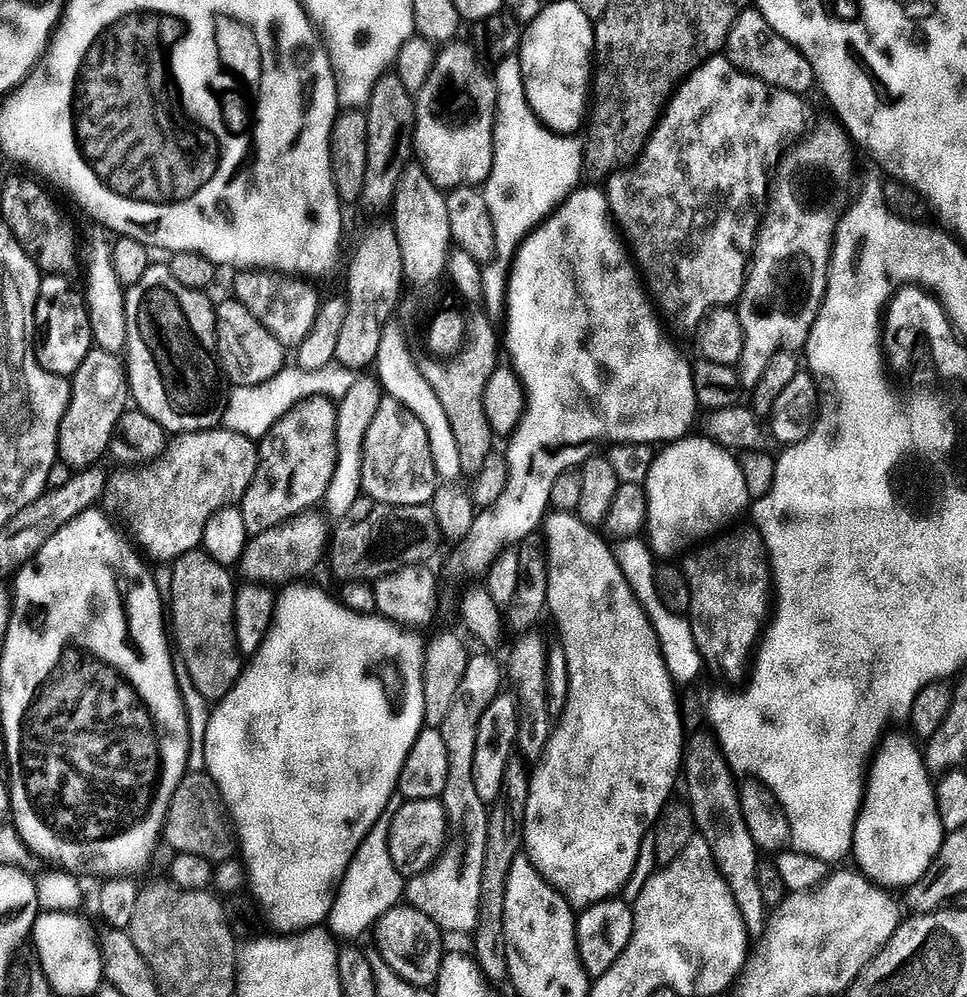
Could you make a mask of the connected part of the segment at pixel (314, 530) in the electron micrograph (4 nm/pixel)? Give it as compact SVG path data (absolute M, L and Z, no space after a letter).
M312 510L306 511L266 534L251 537L238 563L238 570L248 578L246 580L261 586L287 586L308 578L319 566L320 559L325 559L330 538L329 529L324 526L325 517L316 514Z

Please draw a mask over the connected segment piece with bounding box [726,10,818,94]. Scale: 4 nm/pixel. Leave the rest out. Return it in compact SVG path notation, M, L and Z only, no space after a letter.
M759 10L743 12L738 22L734 22L726 45L726 55L740 71L756 76L772 87L801 94L808 94L812 87L817 87L818 73L812 61L806 59L790 41L782 38L782 34L778 34L778 30L766 22Z

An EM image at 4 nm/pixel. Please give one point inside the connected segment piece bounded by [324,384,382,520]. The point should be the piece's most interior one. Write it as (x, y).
(355, 413)

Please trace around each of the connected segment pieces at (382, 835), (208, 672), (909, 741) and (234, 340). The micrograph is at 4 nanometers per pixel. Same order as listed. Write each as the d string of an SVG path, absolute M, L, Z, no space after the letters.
M399 792L392 796L387 809L380 816L380 820L372 828L371 834L359 845L349 861L347 874L332 904L328 919L329 931L337 938L352 942L360 937L397 907L406 892L406 882L403 873L394 866L390 858L389 836L390 826L397 816L398 810L404 805L405 798Z
M204 550L188 552L171 565L172 600L170 596L170 628L174 633L174 648L179 659L186 664L192 679L191 687L204 700L219 702L234 690L246 667L236 636L236 599L238 584L232 581L232 572L215 561Z
M908 732L892 735L889 733L881 741L871 761L865 783L864 801L859 818L856 819L852 854L861 866L861 873L876 884L892 890L912 886L925 875L926 878L933 869L944 846L945 835L942 815L938 808L937 789L921 743Z
M229 298L221 305L217 305L216 311L216 336L219 338L218 354L220 355L220 366L229 385L237 384L240 388L256 388L259 384L271 385L276 375L285 368L286 349L282 342L276 338L252 314L250 310L242 306L239 300Z

